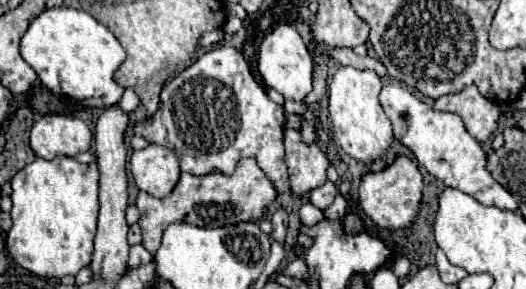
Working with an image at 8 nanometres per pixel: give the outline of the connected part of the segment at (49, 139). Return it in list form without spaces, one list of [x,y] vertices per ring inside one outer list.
[[[47,114],[41,116],[33,128],[31,128],[31,148],[37,156],[45,158],[45,160],[53,160],[55,156],[77,156],[79,152],[87,152],[91,146],[93,134],[89,130],[89,126],[73,116],[65,116],[65,114]]]

